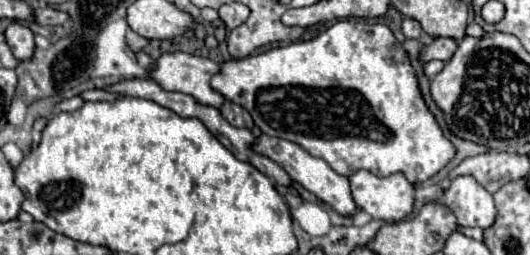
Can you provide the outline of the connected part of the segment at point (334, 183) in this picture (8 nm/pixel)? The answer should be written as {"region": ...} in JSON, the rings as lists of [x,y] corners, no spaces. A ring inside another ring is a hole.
{"region":[[[260,135],[258,137],[258,153],[266,155],[268,159],[276,161],[288,175],[292,181],[298,181],[304,189],[308,189],[310,193],[314,193],[320,201],[324,201],[326,205],[330,205],[336,213],[344,215],[344,217],[354,217],[360,213],[360,209],[356,207],[352,193],[350,193],[350,181],[344,175],[338,175],[324,159],[320,157],[312,157],[308,155],[302,147],[298,147],[292,141],[280,139],[280,137],[270,137],[270,135]]]}

